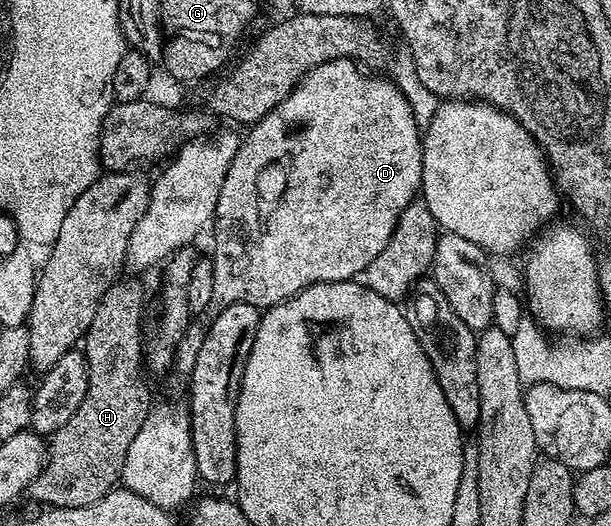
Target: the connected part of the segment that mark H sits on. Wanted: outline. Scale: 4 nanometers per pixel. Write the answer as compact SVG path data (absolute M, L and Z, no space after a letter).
M121 277L111 285L102 296L97 312L89 323L88 331L81 341L83 354L87 357L89 367L89 391L85 391L85 399L81 399L81 407L73 411L73 419L65 423L56 433L50 434L47 448L47 460L43 470L33 479L29 497L43 507L89 507L89 503L97 503L106 493L120 484L122 468L129 445L141 430L142 423L150 415L153 408L151 389L143 378L145 374L145 337L139 330L143 317L145 291L140 278Z

